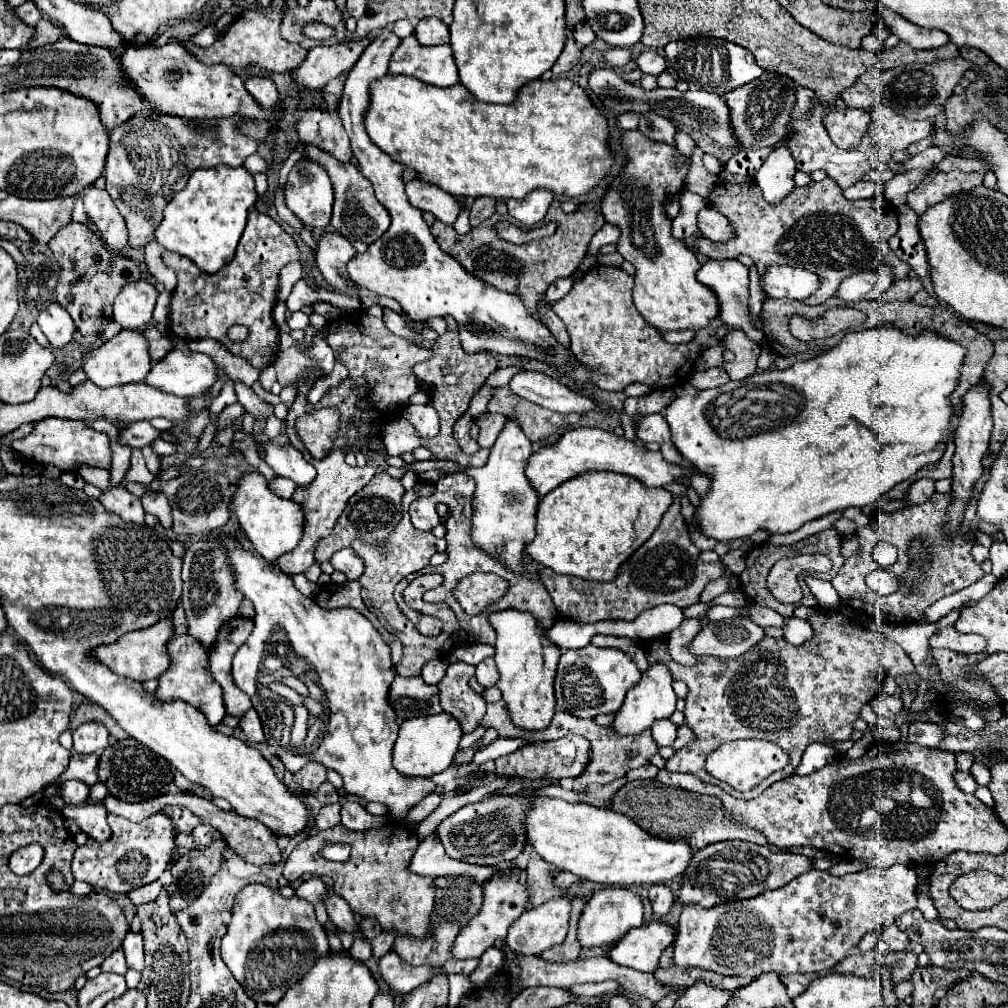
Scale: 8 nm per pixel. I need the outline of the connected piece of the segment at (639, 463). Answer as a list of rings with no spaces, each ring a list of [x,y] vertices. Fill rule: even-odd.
[[[590,427],[566,431],[558,439],[558,443],[534,453],[526,467],[526,475],[528,475],[530,483],[534,485],[534,489],[540,493],[540,497],[554,491],[564,481],[574,479],[588,471],[622,473],[622,475],[638,479],[640,483],[644,483],[648,487],[664,487],[668,483],[674,483],[678,479],[686,479],[686,477],[698,473],[698,469],[694,469],[694,467],[680,467],[680,465],[666,463],[662,453],[646,451],[646,449],[638,447],[636,443],[628,441],[626,437],[616,437],[614,433],[608,433],[602,429],[590,429]]]

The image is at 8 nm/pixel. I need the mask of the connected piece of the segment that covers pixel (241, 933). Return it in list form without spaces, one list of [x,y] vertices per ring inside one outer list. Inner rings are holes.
[[[250,883],[236,895],[236,903],[232,909],[232,921],[228,923],[228,931],[222,937],[220,955],[226,967],[236,977],[236,981],[244,987],[246,995],[254,999],[256,1003],[276,1005],[286,993],[286,989],[296,985],[308,973],[308,969],[316,963],[316,959],[326,953],[330,953],[326,931],[318,923],[312,903],[296,895],[290,899],[284,899],[276,889],[270,889],[260,883]]]

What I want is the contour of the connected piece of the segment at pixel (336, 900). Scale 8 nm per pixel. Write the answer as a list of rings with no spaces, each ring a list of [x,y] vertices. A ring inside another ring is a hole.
[[[326,893],[324,895],[324,905],[326,905],[326,913],[332,919],[332,923],[342,929],[342,931],[358,931],[358,923],[354,919],[354,911],[350,909],[350,905],[346,903],[346,899],[338,897],[336,893]]]

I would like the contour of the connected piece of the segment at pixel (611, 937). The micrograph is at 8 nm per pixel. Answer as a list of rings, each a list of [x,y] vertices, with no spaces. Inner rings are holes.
[[[606,887],[592,895],[592,899],[586,903],[580,923],[578,923],[578,941],[582,947],[596,947],[606,943],[620,941],[632,927],[642,925],[642,899],[640,895],[622,889],[622,887]]]

